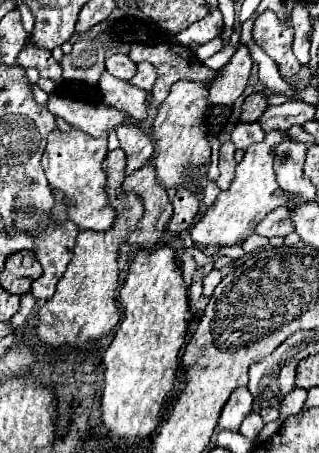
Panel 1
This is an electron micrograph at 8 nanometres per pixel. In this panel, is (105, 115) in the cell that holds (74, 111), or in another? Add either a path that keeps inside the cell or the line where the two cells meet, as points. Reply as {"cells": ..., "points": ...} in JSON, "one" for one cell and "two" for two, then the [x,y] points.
{"cells":"one","points":[[89,122]]}

